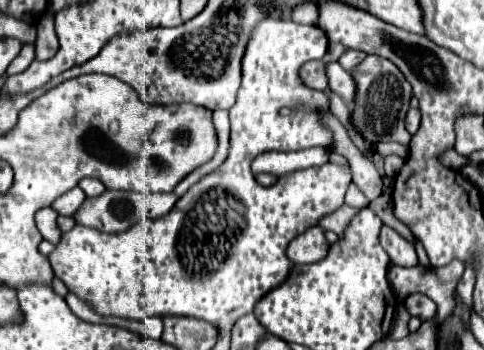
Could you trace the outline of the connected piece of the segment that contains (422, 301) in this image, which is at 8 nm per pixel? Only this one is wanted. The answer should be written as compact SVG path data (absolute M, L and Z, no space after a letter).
M411 294L411 296L407 296L405 298L405 308L407 308L407 312L411 316L421 318L423 322L435 318L435 314L437 314L435 302L431 298L427 298L425 294Z

